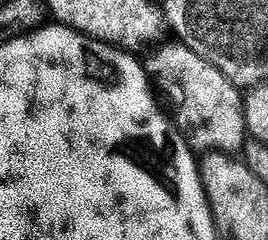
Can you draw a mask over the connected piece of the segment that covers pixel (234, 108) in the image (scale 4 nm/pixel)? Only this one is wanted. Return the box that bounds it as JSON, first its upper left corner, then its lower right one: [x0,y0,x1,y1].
[153,44,248,152]

